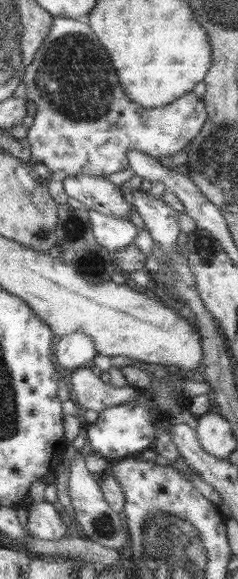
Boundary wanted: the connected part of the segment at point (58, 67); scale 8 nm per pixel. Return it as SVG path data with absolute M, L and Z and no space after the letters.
M54 17L50 35L42 41L41 47L35 52L35 59L31 60L22 78L26 87L26 99L35 104L33 122L26 129L25 138L28 141L31 162L43 163L50 171L46 188L50 197L59 202L59 205L69 200L62 188L62 181L66 177L81 173L101 178L102 175L128 168L125 157L127 150L140 151L155 159L171 157L185 148L199 133L206 118L202 98L193 92L188 92L163 107L151 109L130 101L120 86L107 52L83 19Z

